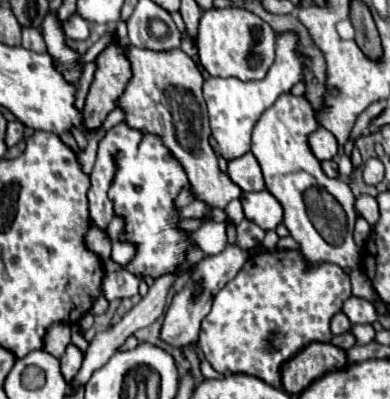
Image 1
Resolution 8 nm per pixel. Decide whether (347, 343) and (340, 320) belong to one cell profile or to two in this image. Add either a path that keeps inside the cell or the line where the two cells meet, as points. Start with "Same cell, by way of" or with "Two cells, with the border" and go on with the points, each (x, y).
Two cells, with the border (334, 336), (342, 335), (343, 333), (347, 333), (347, 331), (352, 331)

